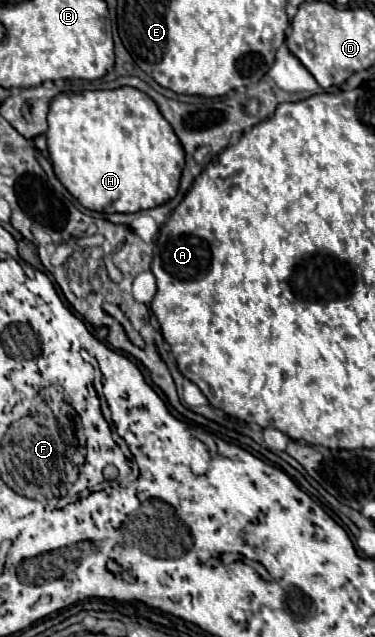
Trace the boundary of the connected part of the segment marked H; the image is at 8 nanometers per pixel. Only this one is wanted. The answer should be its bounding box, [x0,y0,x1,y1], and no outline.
[47,86,185,212]

